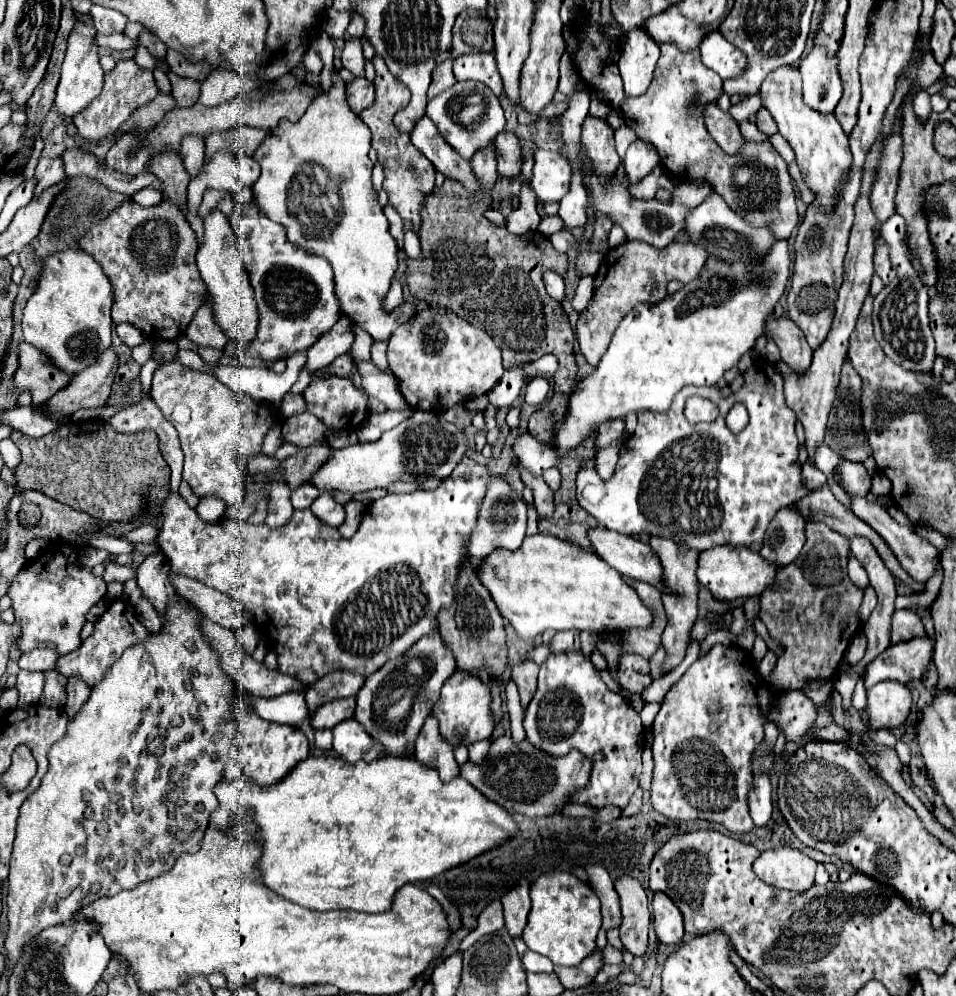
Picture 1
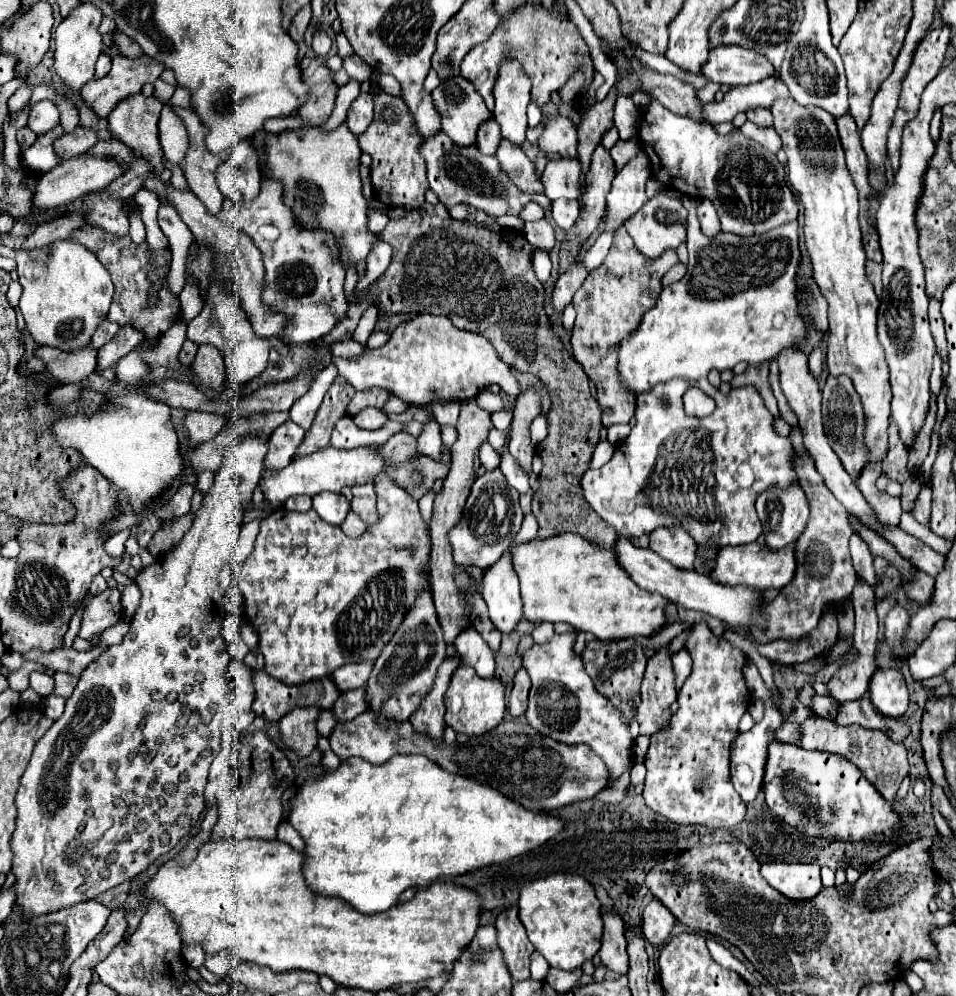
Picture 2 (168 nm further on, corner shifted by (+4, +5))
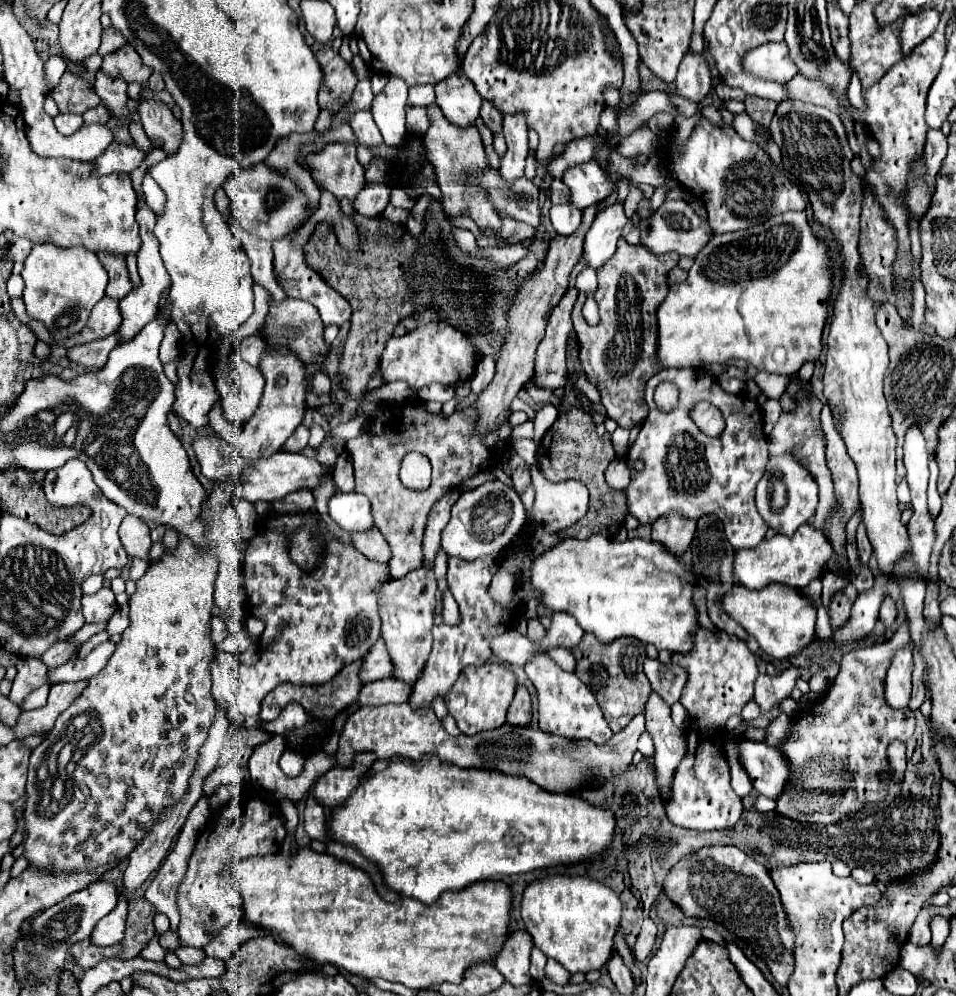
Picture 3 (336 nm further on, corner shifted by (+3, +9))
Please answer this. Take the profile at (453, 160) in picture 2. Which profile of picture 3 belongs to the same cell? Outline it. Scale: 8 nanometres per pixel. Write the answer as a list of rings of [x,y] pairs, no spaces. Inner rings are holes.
[[[489,167],[489,171],[479,177],[479,183],[489,191],[489,201],[495,207],[501,207],[501,211],[531,227],[539,225],[539,187],[535,187],[533,181],[527,181],[523,177],[513,183],[513,187],[505,187],[505,183],[501,183],[501,177],[497,175],[497,169]]]

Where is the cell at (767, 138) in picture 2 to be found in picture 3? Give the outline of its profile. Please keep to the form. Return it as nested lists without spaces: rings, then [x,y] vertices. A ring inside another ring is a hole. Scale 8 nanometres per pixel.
[[[745,113],[743,115],[735,115],[735,119],[733,119],[733,129],[747,141],[755,139],[755,127],[757,127],[757,123]]]

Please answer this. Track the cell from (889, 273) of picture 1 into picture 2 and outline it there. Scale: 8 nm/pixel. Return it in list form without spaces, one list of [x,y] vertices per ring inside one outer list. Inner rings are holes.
[[[868,261],[868,263],[866,263],[866,275],[868,275],[870,283],[874,285],[876,295],[880,297],[880,291],[882,291],[882,263]]]

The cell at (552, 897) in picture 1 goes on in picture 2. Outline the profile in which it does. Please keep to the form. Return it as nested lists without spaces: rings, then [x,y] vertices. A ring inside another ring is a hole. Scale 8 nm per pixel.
[[[554,873],[544,879],[526,883],[520,891],[518,909],[530,943],[552,967],[572,971],[576,967],[582,967],[582,963],[586,959],[592,959],[600,949],[600,901],[594,893],[594,887],[580,875]]]

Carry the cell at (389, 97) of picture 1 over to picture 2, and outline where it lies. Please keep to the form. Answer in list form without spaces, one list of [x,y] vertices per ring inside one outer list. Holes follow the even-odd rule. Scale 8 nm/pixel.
[[[382,87],[374,89],[374,121],[358,137],[362,151],[372,155],[370,171],[372,171],[374,193],[388,207],[412,207],[412,209],[422,207],[426,203],[424,193],[428,189],[426,163],[418,153],[422,135],[418,135],[416,131],[412,133],[412,119],[408,119],[408,115],[404,115],[404,117],[400,115],[400,119],[396,119],[396,123],[386,123],[382,119],[384,105],[396,107],[396,111],[404,109],[404,101],[400,97],[386,93]]]

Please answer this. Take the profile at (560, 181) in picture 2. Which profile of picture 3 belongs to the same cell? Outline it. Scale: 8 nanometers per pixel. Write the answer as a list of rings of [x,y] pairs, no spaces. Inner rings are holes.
[[[587,161],[567,169],[563,183],[571,189],[571,201],[581,211],[605,201],[615,191],[615,183],[607,179],[597,161]]]

